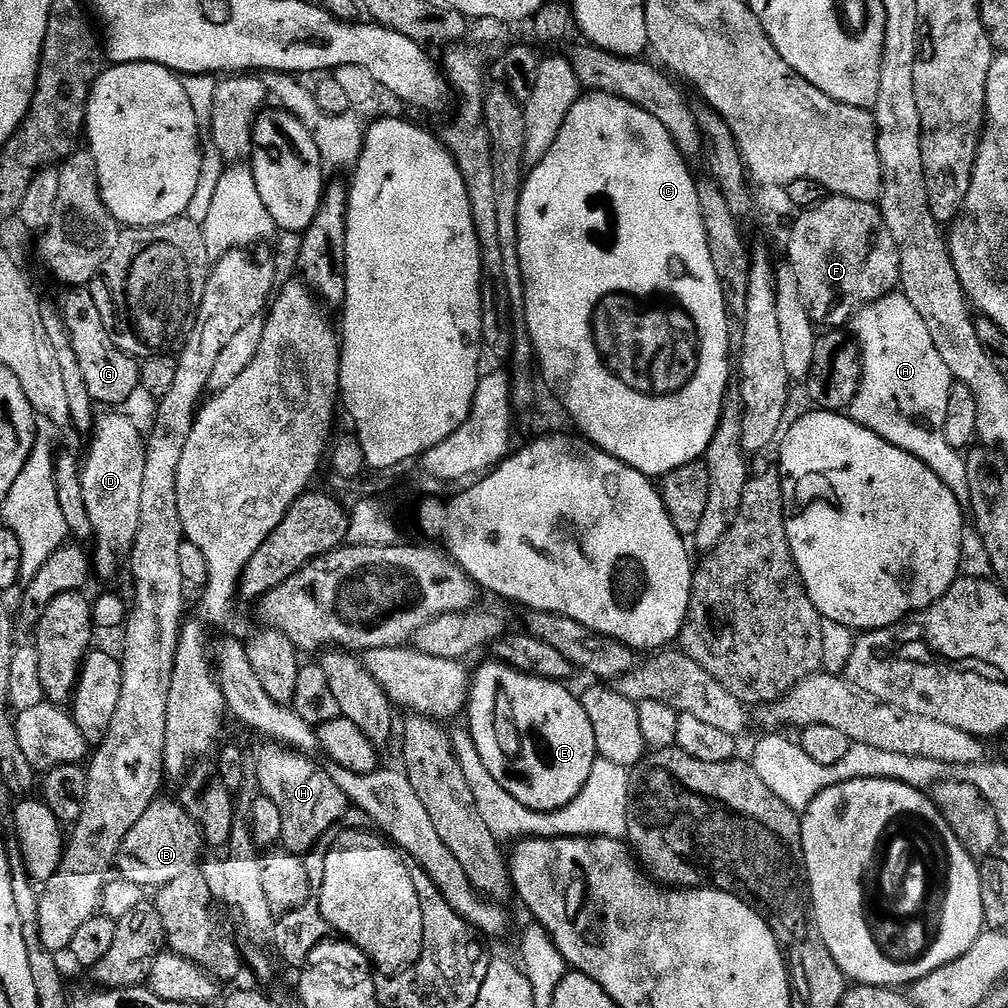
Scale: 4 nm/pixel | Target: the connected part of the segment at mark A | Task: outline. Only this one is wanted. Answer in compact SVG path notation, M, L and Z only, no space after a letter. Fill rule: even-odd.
M903 294L883 296L881 300L867 304L856 315L850 325L850 332L860 347L861 358L860 385L850 407L852 420L890 442L890 446L898 446L898 450L906 450L906 454L921 460L930 470L934 470L934 474L938 474L938 478L942 478L942 482L946 482L961 506L967 505L970 498L968 461L953 448L944 432L954 381L946 362L942 362L942 354L938 354L934 347L930 330L926 330L926 322L922 322L918 310L910 306Z

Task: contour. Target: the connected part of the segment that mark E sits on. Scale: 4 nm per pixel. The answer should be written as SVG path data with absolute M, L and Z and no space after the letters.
M495 658L489 661L471 677L466 705L466 727L472 733L478 754L486 770L494 774L494 782L522 802L522 806L535 812L557 812L578 798L594 770L598 759L594 726L590 726L590 718L586 718L580 696L572 693L568 686L527 676Z

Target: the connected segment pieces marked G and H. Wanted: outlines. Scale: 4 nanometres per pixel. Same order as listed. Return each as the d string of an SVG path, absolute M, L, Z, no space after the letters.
M72 290L64 300L62 319L68 330L68 338L78 358L78 366L82 370L82 378L86 382L86 390L90 390L93 401L100 404L124 404L140 388L140 364L131 356L127 356L112 341L112 335L102 322L102 314L98 314L98 306L94 302L91 291Z
M284 750L276 751L280 752L262 753L260 756L260 761L258 761L256 765L254 764L254 771L257 774L257 782L259 784L258 788L259 791L263 793L263 795L269 796L274 801L274 803L278 806L278 810L282 810L282 838L280 839L280 844L282 845L283 851L291 852L294 856L303 857L305 854L313 851L313 848L323 836L329 835L329 833L333 831L332 827L334 827L335 824L343 818L344 811L346 811L347 808L350 808L350 802L346 799L346 797L344 797L340 787L335 784L335 782L333 782L331 778L329 778L325 769L323 767L319 768L319 766L316 765L314 761L308 760L312 758L309 758L307 755L304 754L289 754L287 751Z

